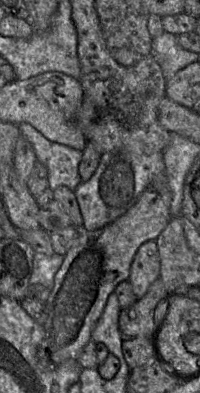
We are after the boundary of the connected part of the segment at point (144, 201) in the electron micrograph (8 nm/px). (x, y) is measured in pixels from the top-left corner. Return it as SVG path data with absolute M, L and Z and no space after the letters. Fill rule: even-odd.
M165 175L165 184L153 183L152 185L147 187L140 194L137 201L123 215L118 217L113 222L97 230L80 231L80 234L77 237L76 241L71 246L71 248L67 251L67 253L64 255L63 262L54 276L54 283L53 283L53 287L50 290L50 295L48 297L48 300L45 302L45 321L42 325L44 329L44 338L37 351L38 359L43 367L54 368L66 360L69 360L69 359L77 360L77 357L80 351L82 350L82 348L90 341L92 330L103 312L108 296L112 292L114 292L116 286L119 283L121 283L122 281L128 280L130 275L131 263L133 261L133 258L138 248L148 240L156 240L156 238L160 235L160 233L168 225L169 221L172 219L172 215L170 212L170 205L171 205L171 193L169 189L166 187L166 175Z

